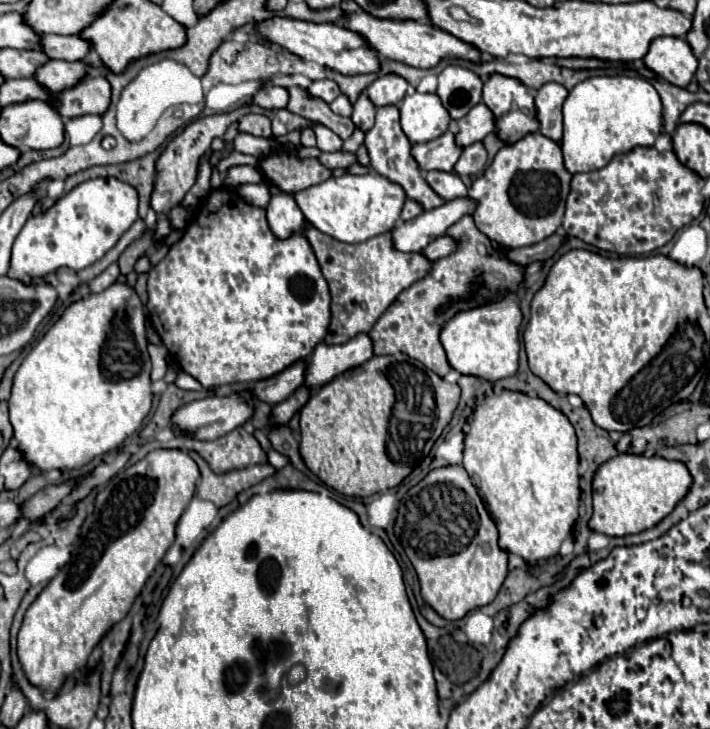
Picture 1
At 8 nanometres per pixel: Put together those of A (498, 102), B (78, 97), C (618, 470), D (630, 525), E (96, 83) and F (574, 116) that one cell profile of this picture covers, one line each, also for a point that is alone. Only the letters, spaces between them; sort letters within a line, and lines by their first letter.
A
B E
C D
F

